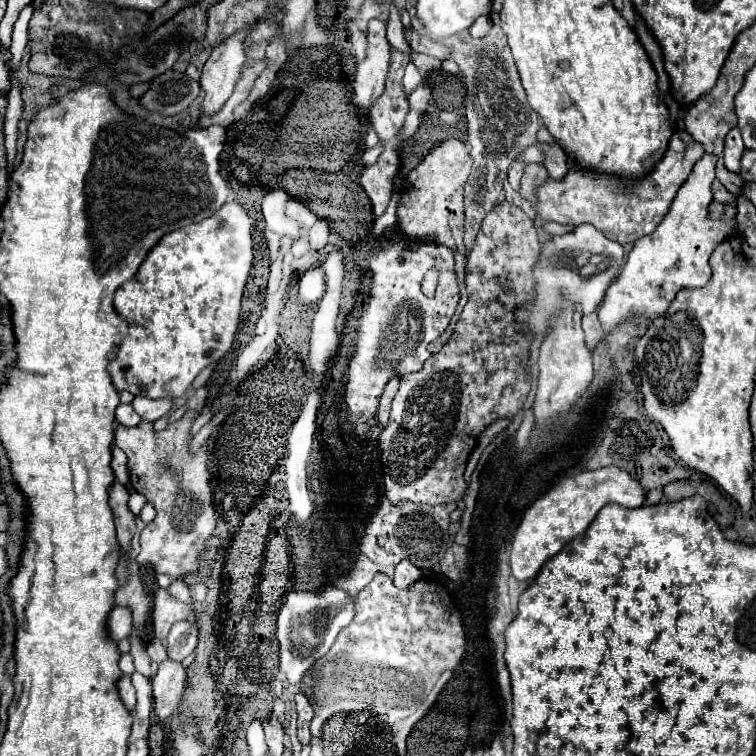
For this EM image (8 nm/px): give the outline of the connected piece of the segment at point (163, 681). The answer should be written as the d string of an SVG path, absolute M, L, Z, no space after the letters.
M165 659L163 663L159 663L157 675L151 679L153 697L155 697L155 715L159 719L171 717L171 713L175 711L183 695L185 681L187 681L187 673L181 663L171 659Z

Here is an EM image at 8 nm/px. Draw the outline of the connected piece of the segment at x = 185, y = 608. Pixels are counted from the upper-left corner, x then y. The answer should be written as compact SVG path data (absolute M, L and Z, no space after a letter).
M157 589L153 605L153 631L157 639L165 639L173 623L189 619L191 615L193 609L187 603L175 599L167 589Z

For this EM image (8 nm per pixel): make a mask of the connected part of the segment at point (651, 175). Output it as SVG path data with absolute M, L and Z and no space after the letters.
M675 131L663 159L641 179L615 179L609 175L595 175L585 171L569 171L563 181L547 179L545 185L537 189L535 211L545 221L555 221L563 225L583 225L589 223L597 227L607 239L619 241L621 245L633 245L633 241L651 235L651 231L667 215L677 189L689 177L693 165L703 155L703 147L693 141L687 131Z

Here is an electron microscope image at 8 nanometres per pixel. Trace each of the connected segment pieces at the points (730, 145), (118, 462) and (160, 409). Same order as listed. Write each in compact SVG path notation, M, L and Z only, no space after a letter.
M737 127L735 129L731 129L727 135L725 135L725 139L723 139L723 145L725 145L725 151L723 151L723 163L725 163L725 167L727 167L727 171L731 171L731 173L739 173L739 161L741 161L741 155L743 155L743 151L745 151L745 147L743 147L743 141L741 141L741 133L737 131Z
M113 447L113 463L111 463L113 471L115 471L115 479L121 481L123 487L129 485L129 471L127 471L127 455L119 449Z
M135 397L133 399L133 409L139 413L141 419L145 421L157 421L163 415L167 415L173 409L171 399L149 399L149 397Z

